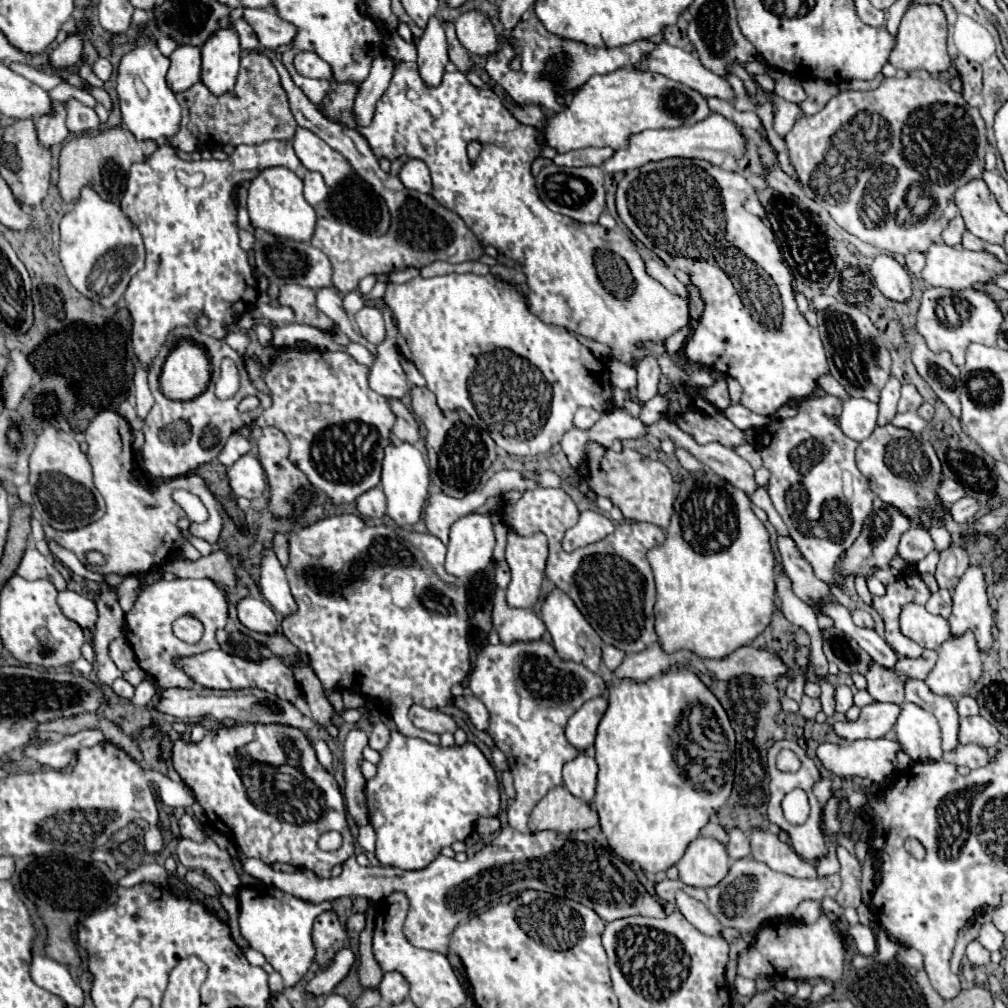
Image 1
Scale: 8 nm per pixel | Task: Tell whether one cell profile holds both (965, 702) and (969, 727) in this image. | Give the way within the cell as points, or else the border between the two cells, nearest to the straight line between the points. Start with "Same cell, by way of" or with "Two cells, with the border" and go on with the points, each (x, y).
Two cells, with the border (961, 717), (972, 717), (980, 714)

